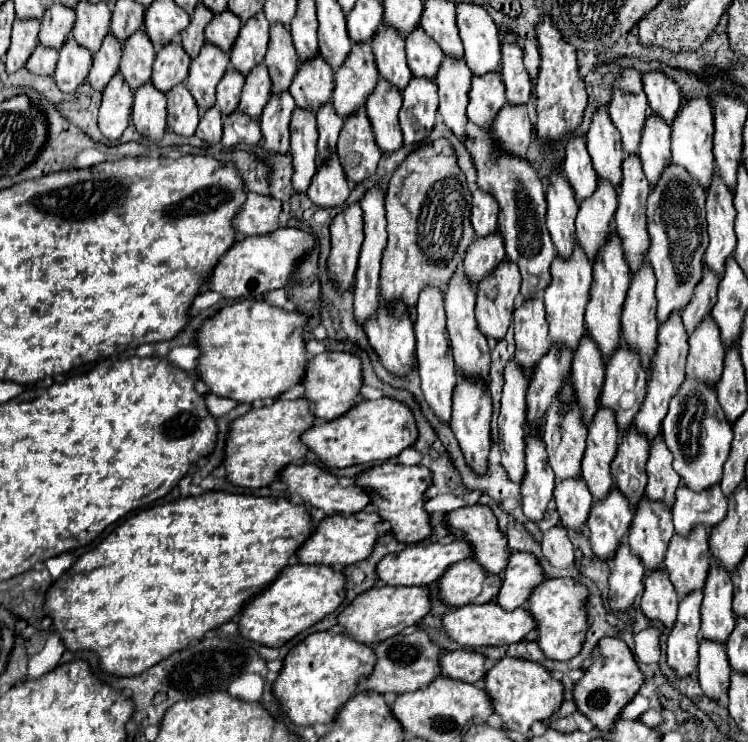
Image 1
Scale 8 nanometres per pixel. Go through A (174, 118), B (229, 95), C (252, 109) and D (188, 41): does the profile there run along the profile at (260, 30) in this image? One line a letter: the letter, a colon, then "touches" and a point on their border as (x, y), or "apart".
A: apart
B: touches (237, 71)
C: touches (253, 68)
D: apart

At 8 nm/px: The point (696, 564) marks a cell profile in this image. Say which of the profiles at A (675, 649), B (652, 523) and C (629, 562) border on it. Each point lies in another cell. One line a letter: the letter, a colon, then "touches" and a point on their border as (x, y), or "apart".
A: touches (690, 593)
B: touches (667, 550)
C: apart

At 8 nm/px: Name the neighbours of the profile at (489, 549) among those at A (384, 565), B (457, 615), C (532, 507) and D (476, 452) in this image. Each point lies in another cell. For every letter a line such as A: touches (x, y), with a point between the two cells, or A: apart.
A: touches (469, 545)
B: apart
C: apart
D: apart

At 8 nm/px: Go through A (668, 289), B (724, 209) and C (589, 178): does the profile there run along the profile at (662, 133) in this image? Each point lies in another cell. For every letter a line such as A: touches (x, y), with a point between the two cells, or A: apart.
A: touches (660, 175)
B: apart
C: apart

